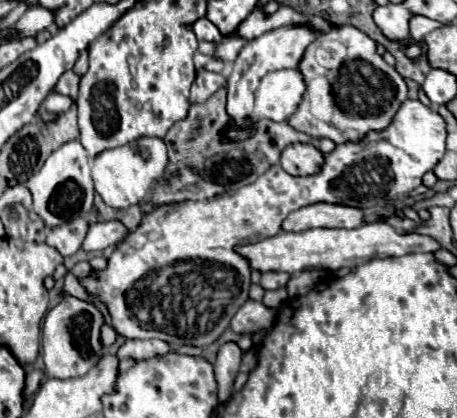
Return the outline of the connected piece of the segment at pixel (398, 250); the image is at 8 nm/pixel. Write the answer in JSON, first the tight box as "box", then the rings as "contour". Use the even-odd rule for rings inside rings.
{"box":[237,221,441,273],"contour":[[[373,221],[365,223],[355,229],[307,229],[299,233],[277,233],[275,237],[263,239],[253,245],[237,247],[237,251],[249,259],[253,269],[265,271],[285,271],[285,273],[299,273],[307,267],[325,267],[325,269],[339,269],[339,267],[357,267],[371,259],[385,259],[385,257],[401,257],[409,253],[435,253],[441,245],[429,237],[419,233],[397,233],[387,221]]]}

